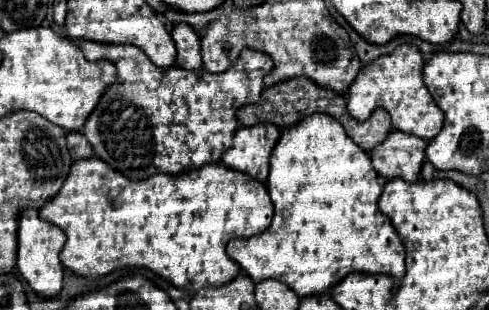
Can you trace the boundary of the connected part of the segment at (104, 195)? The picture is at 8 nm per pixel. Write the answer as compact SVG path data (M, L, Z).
M93 156L71 166L59 196L49 200L39 210L39 216L65 232L67 242L61 252L61 264L77 276L101 278L121 268L147 268L171 282L175 288L197 292L207 286L221 286L221 282L229 282L229 278L235 278L241 272L225 252L227 242L265 232L273 218L273 202L261 182L237 170L227 170L221 164L207 164L181 176L157 174L133 182Z

